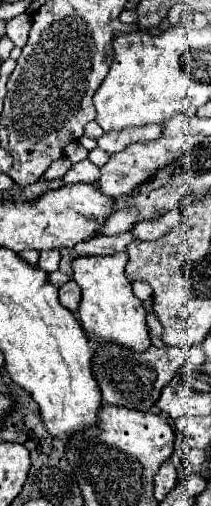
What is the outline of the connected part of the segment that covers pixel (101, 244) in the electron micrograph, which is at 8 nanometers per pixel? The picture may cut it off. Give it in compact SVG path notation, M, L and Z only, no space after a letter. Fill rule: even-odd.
M132 231L126 233L118 233L118 235L102 235L102 237L94 237L86 243L80 243L72 249L72 257L78 255L112 255L118 251L126 251L126 247L134 241L136 237L132 235Z

